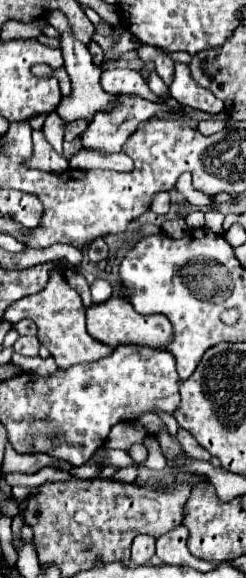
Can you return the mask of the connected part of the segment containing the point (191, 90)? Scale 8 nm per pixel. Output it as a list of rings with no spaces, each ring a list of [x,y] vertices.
[[[175,63],[175,77],[173,77],[169,91],[171,91],[171,97],[177,99],[185,107],[205,111],[205,113],[223,111],[221,99],[217,99],[209,89],[199,87],[191,77],[189,65],[185,65],[185,63]]]

